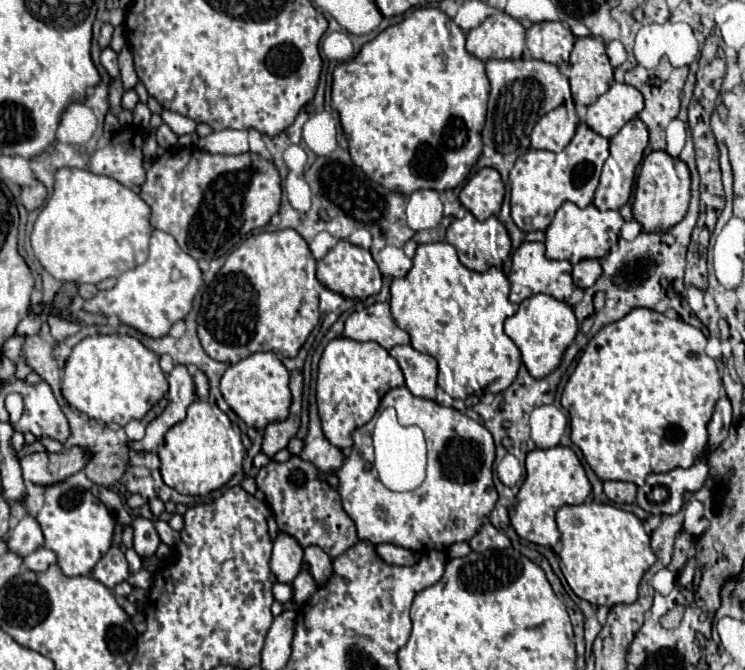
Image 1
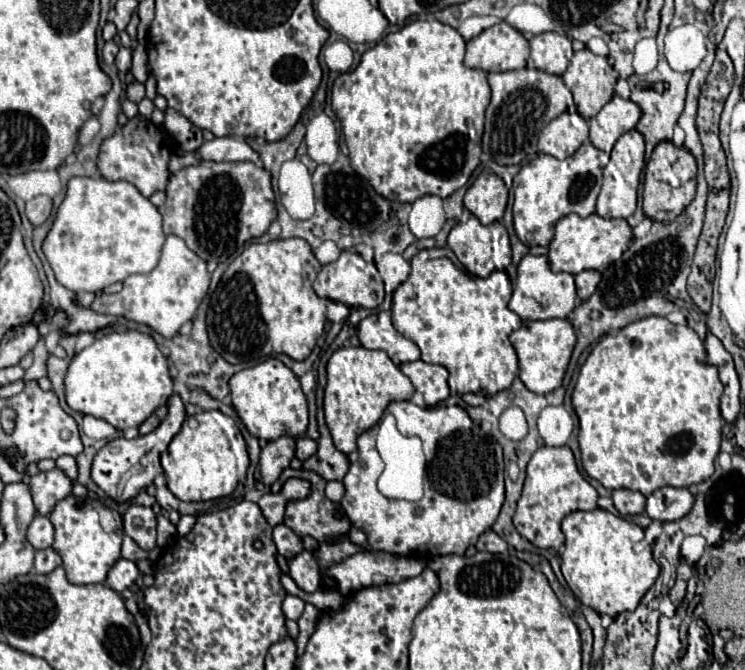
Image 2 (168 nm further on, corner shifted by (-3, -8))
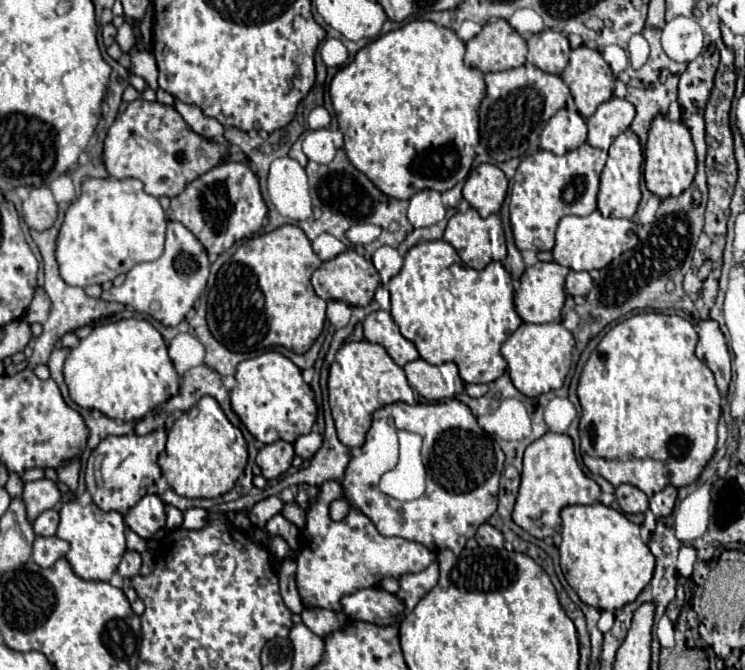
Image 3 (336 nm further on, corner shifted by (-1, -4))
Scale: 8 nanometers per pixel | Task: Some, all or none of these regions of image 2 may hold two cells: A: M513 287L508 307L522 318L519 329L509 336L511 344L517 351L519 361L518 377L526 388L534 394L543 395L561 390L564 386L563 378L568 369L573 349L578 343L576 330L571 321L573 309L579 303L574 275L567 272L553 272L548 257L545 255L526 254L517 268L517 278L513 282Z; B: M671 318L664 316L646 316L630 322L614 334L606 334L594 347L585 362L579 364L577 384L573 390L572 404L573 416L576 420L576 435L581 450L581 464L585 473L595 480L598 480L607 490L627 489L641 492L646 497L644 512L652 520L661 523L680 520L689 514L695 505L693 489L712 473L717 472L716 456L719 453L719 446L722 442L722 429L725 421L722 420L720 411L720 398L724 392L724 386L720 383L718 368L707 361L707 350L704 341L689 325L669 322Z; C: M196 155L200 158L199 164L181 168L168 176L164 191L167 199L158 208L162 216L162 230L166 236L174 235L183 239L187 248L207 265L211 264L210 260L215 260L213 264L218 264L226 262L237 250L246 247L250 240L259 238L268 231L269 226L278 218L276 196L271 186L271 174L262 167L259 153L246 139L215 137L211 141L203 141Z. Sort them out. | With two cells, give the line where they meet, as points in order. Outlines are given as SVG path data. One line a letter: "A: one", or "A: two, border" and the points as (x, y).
A: two, border (570, 318), (550, 317), (547, 319), (522, 320)
B: two, border (690, 489), (664, 485), (658, 487), (646, 497)
C: two, border (200, 159), (213, 161), (247, 160), (260, 164)

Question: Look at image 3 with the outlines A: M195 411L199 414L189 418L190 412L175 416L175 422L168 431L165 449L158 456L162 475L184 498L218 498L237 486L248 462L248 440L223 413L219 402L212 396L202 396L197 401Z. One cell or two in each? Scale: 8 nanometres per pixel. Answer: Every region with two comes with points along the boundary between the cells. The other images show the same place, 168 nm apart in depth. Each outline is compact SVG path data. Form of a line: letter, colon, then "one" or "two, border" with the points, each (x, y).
A: one

